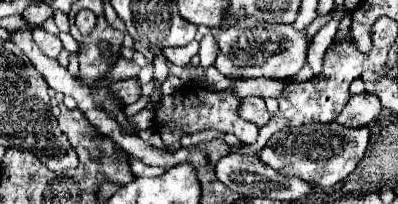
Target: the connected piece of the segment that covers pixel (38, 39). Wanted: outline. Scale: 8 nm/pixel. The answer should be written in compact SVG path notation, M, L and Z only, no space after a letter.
M42 28L32 30L32 38L34 38L34 42L38 44L38 48L40 48L46 56L50 56L50 58L56 58L56 56L60 54L60 50L62 50L60 38L54 36L54 34L50 34L50 32L46 32L46 30L42 30Z

